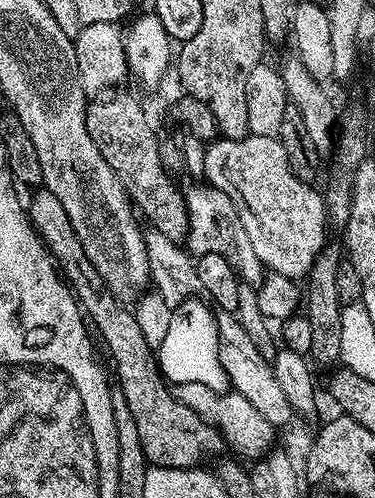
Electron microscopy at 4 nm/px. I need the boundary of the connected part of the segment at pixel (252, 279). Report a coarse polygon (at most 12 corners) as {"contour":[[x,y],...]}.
{"contour":[[214,187],[186,188],[186,250],[224,255],[246,284],[265,268],[232,203]]}

